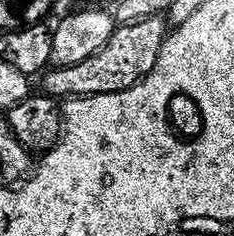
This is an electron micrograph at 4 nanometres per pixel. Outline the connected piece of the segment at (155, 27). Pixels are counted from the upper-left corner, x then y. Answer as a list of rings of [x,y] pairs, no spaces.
[[[156,17],[132,26],[120,26],[111,38],[111,44],[93,58],[86,59],[76,67],[48,70],[42,76],[43,87],[47,90],[44,92],[51,97],[101,95],[104,91],[118,91],[142,81],[151,72],[153,65],[157,65],[157,57],[161,53],[165,38],[163,25],[165,26],[164,20]]]

